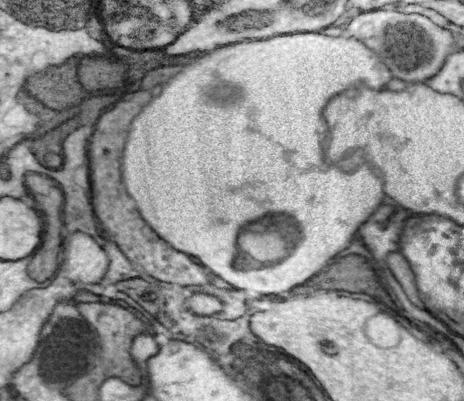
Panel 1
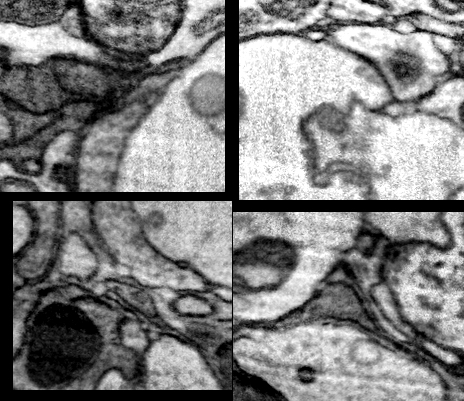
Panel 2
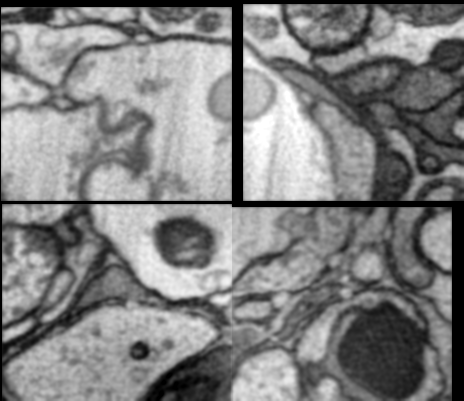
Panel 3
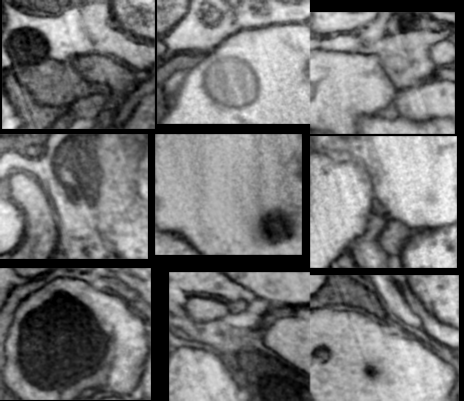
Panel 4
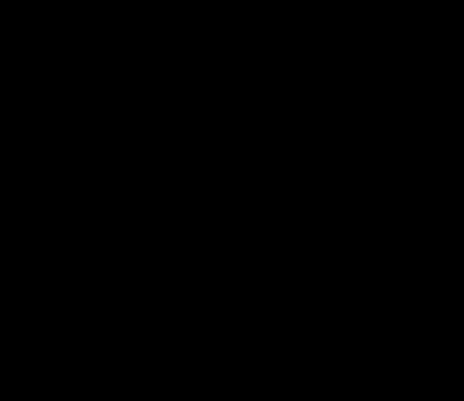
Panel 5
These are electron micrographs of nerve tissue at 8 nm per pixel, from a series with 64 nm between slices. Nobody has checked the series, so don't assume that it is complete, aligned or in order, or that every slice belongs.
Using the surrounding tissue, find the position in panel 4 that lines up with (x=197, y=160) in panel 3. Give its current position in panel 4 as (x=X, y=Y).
(x=258, y=141)

